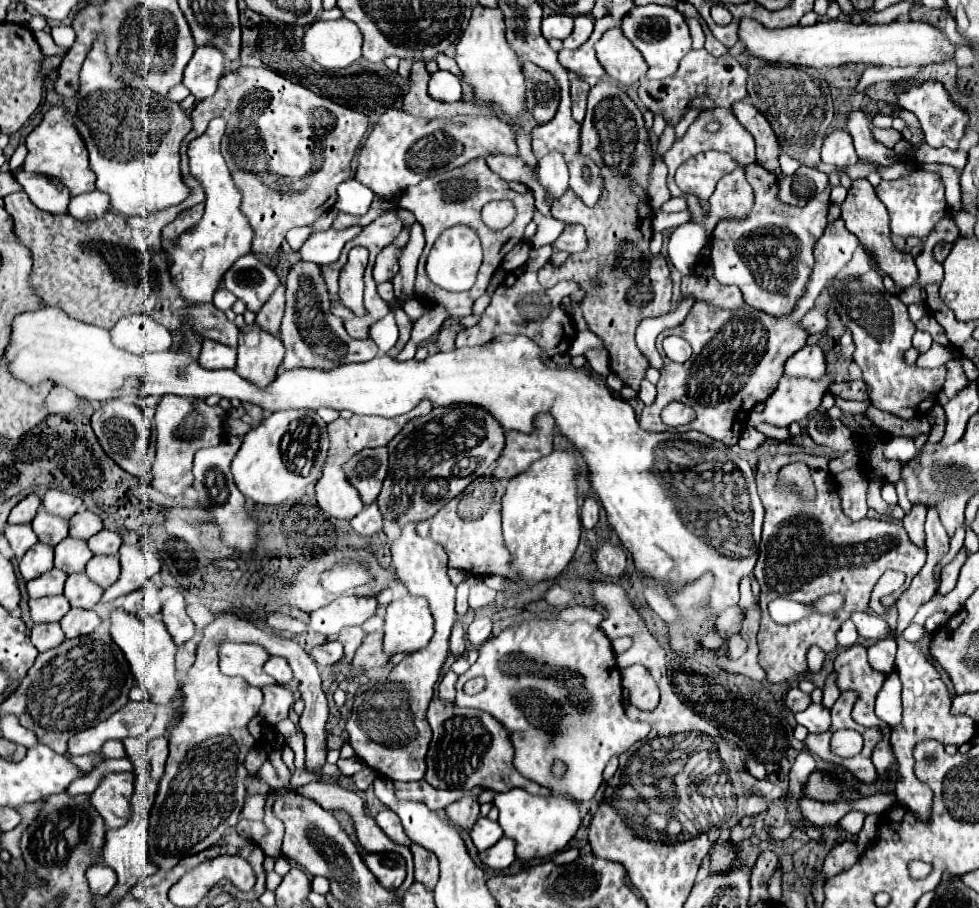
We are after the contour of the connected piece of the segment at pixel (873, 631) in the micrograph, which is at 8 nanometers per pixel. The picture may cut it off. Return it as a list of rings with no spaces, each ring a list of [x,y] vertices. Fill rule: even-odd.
[[[856,612],[856,614],[852,614],[852,622],[856,624],[858,634],[862,638],[880,640],[880,638],[886,638],[892,632],[890,626],[888,626],[888,622],[882,616],[868,614],[868,612]]]

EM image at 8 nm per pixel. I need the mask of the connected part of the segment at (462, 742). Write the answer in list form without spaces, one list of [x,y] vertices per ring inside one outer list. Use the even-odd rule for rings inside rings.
[[[436,696],[428,708],[428,724],[434,736],[426,754],[428,768],[424,780],[430,786],[440,790],[470,790],[474,786],[484,786],[494,792],[524,788],[530,794],[552,794],[552,790],[516,772],[512,764],[514,748],[508,740],[508,730],[494,716],[488,716],[486,712],[474,708],[460,708],[454,702],[446,702]]]

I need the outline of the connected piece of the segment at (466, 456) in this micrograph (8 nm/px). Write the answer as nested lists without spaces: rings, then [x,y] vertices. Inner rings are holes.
[[[462,404],[434,408],[430,414],[410,420],[388,442],[388,476],[376,500],[382,518],[404,526],[406,522],[422,522],[436,516],[472,480],[486,474],[502,448],[504,430],[482,408]]]

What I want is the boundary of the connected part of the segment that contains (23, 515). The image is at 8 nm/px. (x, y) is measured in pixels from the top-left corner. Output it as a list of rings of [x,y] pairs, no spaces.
[[[28,494],[14,510],[10,512],[8,524],[30,524],[36,516],[36,510],[40,508],[40,496],[38,494]]]

